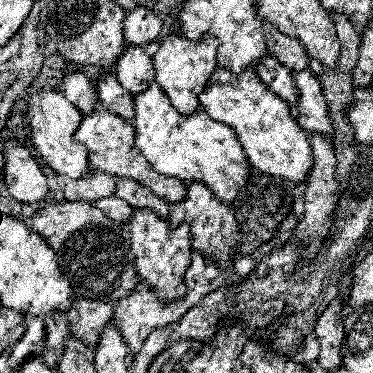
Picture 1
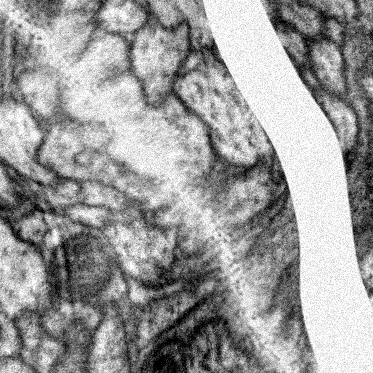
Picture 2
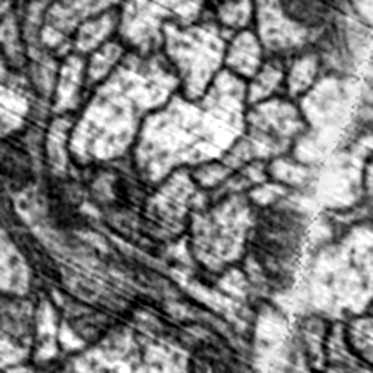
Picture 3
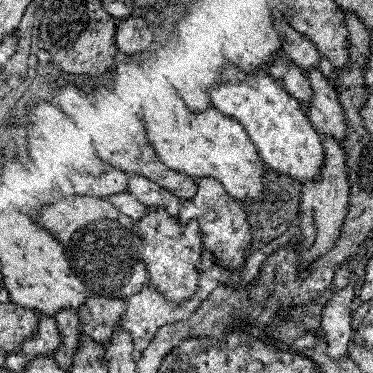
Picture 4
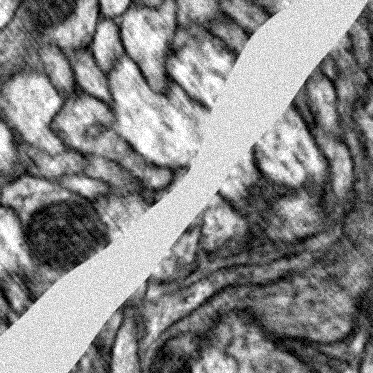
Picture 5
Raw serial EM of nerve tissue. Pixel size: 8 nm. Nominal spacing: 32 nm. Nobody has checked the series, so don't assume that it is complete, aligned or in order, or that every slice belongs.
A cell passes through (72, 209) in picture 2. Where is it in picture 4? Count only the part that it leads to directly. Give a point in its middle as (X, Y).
(124, 204)

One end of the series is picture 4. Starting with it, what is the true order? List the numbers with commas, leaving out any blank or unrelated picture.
4, 1, 3, 5, 2

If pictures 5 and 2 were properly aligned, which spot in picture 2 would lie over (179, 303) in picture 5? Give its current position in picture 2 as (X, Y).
(166, 312)

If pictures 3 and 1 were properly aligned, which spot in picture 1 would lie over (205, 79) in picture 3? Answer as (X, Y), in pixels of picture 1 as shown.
(172, 91)

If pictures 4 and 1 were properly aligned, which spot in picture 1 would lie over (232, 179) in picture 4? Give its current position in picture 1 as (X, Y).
(224, 185)

